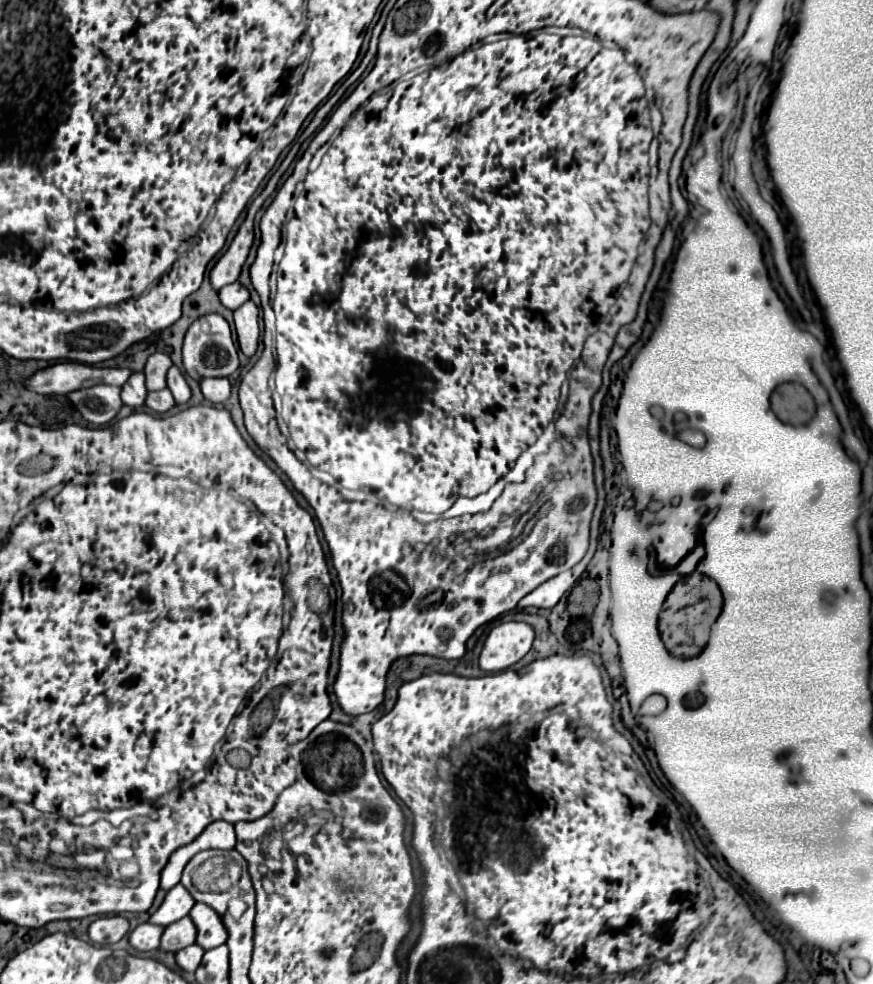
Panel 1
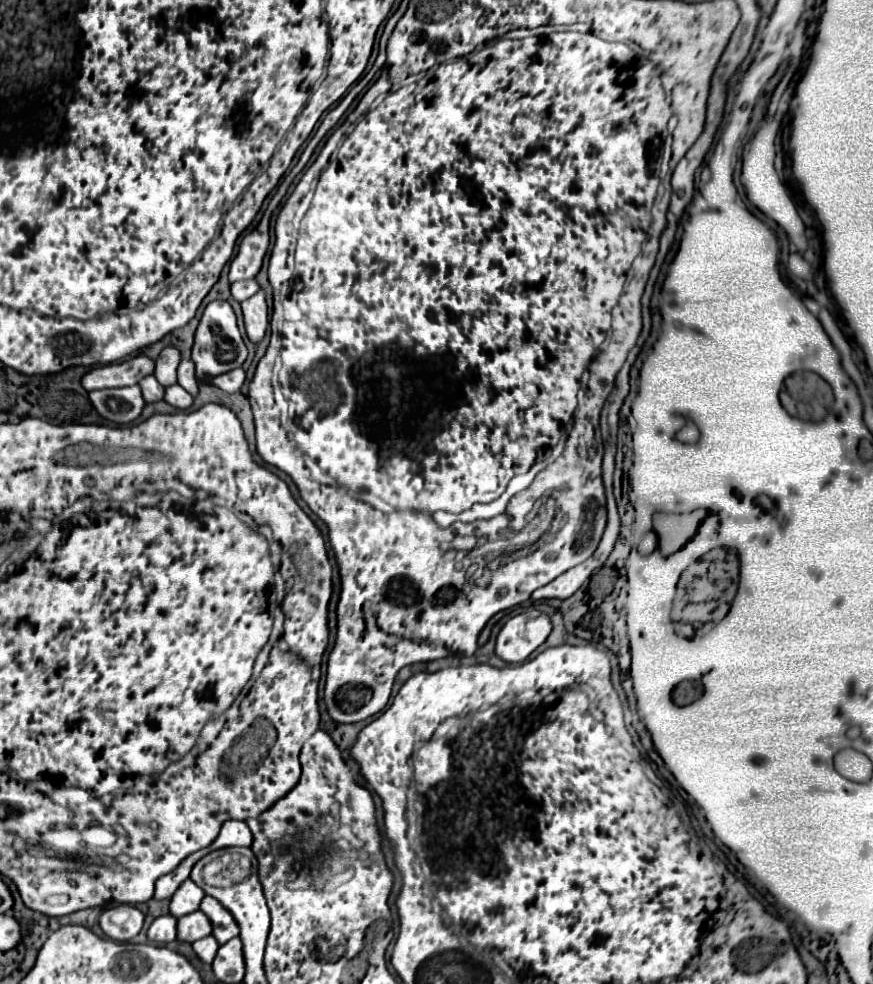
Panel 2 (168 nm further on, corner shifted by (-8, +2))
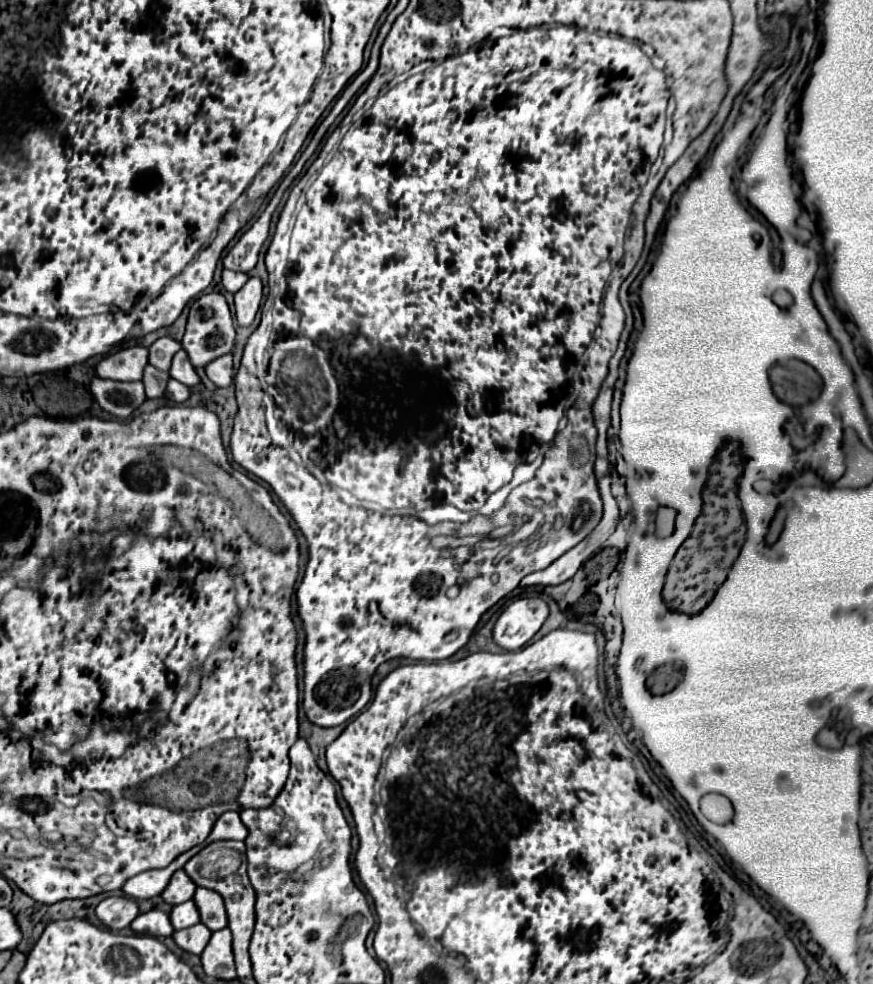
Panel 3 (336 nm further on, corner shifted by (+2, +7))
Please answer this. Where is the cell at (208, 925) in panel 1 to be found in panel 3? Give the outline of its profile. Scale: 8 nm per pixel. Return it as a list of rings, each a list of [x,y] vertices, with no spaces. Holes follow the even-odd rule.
[[[198,887],[194,893],[194,903],[200,911],[200,921],[210,929],[210,931],[218,931],[222,927],[226,927],[226,909],[224,909],[224,901],[222,897],[206,887]]]

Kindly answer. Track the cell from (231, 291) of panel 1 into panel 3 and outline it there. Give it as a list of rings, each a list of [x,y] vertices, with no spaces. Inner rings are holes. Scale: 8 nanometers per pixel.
[[[224,269],[224,273],[222,273],[222,285],[224,285],[230,293],[236,293],[246,281],[248,281],[248,275],[246,275],[246,273],[230,271],[230,269]]]

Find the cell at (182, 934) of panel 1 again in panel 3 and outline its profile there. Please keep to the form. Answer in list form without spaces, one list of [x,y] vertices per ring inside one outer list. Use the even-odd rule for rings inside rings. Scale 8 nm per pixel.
[[[184,901],[180,905],[174,905],[170,911],[170,923],[174,929],[184,929],[184,927],[196,925],[198,921],[200,921],[200,913],[194,901]]]

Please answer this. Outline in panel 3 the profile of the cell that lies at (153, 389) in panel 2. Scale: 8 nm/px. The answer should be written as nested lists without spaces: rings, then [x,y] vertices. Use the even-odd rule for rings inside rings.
[[[146,365],[144,369],[144,387],[146,387],[146,397],[148,399],[156,399],[156,397],[162,397],[164,391],[166,391],[166,385],[168,385],[168,379],[170,375],[166,371],[160,371],[152,365]]]

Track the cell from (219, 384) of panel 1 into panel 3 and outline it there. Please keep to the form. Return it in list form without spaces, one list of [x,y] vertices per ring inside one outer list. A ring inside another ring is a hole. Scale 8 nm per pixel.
[[[222,355],[216,361],[206,365],[206,375],[212,383],[218,387],[228,387],[232,383],[234,371],[232,371],[232,355]]]

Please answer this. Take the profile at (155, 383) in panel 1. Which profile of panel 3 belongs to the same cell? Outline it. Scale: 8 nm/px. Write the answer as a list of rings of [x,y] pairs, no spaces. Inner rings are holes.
[[[162,337],[162,339],[156,339],[152,345],[150,345],[150,363],[162,371],[168,371],[170,369],[170,363],[172,363],[172,357],[176,355],[176,351],[182,349],[182,343],[172,339],[172,337]]]

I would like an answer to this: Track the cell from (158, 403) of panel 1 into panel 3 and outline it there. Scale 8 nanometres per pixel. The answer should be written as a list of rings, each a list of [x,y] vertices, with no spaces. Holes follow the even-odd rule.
[[[170,379],[170,381],[168,381],[168,387],[166,387],[166,397],[168,397],[170,401],[184,403],[184,401],[190,397],[190,387],[182,385],[180,381],[174,381],[174,379]]]

